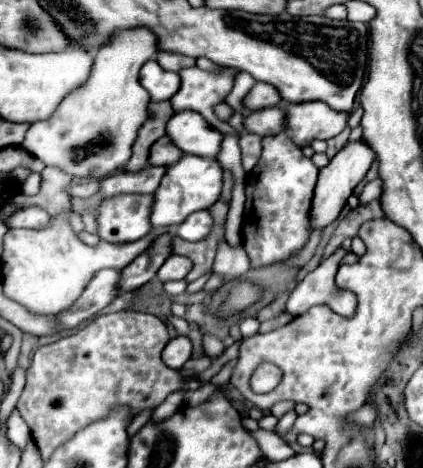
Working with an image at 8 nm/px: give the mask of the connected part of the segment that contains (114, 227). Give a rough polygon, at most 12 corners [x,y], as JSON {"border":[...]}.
{"border":[[116,195],[96,209],[98,239],[132,243],[150,229],[152,195]]}

